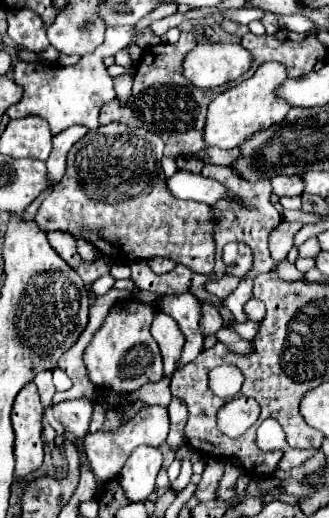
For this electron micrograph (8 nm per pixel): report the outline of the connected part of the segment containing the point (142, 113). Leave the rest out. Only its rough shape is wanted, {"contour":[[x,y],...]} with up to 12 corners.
{"contour":[[190,32],[142,52],[130,106],[104,104],[100,124],[144,126],[164,156],[204,150],[212,90],[182,78]]}

